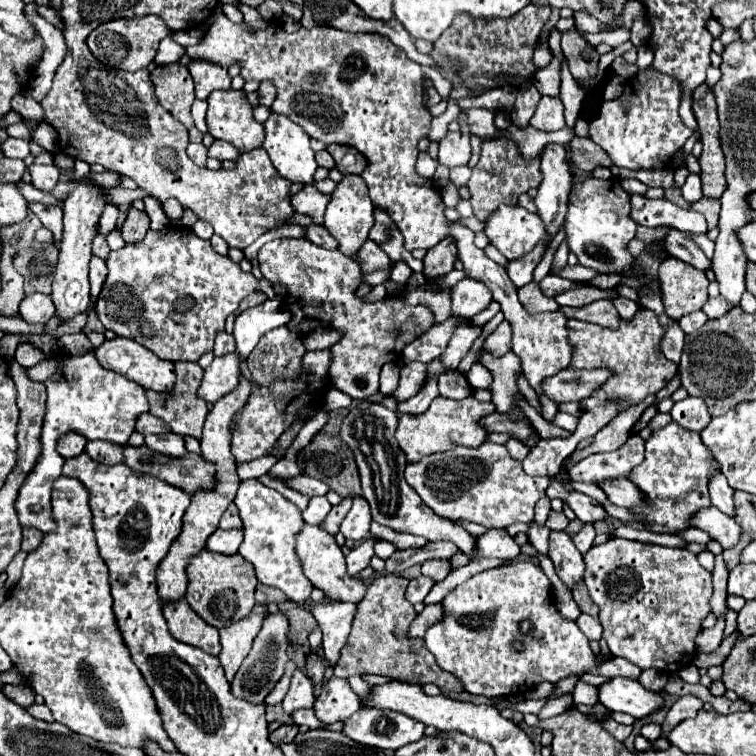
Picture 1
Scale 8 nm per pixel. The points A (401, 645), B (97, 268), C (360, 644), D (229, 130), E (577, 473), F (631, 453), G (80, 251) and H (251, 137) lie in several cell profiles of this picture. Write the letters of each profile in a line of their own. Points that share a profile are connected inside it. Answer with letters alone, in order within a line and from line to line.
A C
B
D H
E F
G

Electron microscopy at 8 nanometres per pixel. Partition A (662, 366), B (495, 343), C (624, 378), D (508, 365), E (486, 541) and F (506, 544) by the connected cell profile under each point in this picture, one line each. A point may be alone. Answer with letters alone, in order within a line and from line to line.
A C
B
D
E F

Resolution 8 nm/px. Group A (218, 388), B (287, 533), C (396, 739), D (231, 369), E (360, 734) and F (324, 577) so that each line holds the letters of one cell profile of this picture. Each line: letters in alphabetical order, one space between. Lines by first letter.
A D
B
C E
F

